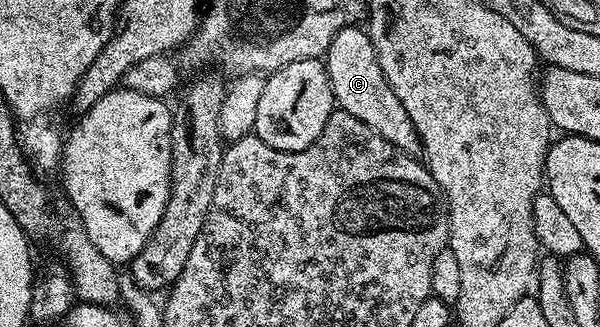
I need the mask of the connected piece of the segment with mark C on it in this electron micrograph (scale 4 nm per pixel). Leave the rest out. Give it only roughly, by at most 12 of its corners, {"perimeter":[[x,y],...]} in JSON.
{"perimeter":[[345,24],[323,58],[333,102],[403,153],[418,131],[374,43]]}

